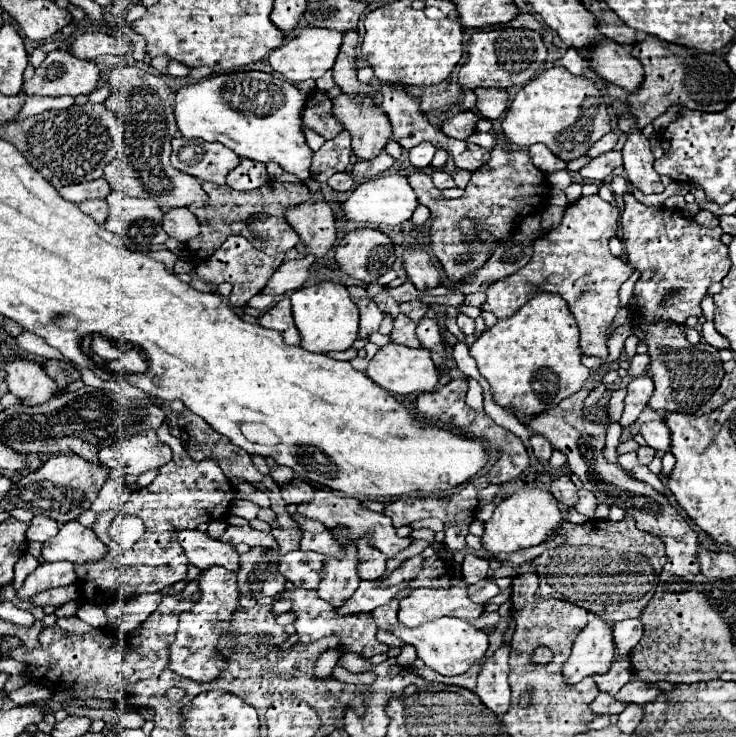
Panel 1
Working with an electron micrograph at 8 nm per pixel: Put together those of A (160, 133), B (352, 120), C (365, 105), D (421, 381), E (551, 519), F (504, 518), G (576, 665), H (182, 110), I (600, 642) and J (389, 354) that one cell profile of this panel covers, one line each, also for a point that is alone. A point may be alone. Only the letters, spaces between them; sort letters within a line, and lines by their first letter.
A
B C
D J
E F
G I
H

